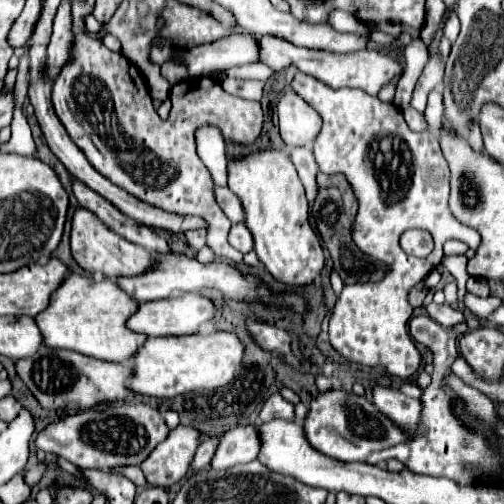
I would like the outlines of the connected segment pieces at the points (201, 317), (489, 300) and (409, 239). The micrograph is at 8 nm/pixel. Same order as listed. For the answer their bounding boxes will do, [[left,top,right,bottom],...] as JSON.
[[127,293,217,337],[465,293,501,319],[401,229,434,257]]

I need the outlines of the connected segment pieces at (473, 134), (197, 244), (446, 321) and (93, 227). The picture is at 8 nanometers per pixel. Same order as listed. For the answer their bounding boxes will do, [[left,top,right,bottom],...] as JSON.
[[469,123,483,153],[185,229,205,251],[425,303,465,327],[71,209,149,277]]

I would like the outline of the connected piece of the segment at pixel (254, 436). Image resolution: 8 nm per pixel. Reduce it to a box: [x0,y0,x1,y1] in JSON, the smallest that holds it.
[211,425,261,469]

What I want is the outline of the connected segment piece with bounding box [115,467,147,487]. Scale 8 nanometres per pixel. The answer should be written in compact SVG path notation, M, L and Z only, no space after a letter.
M119 467L119 469L115 469L115 471L123 473L125 477L129 477L129 479L131 479L135 485L139 485L139 487L147 485L147 479L145 479L145 475L143 475L143 471L141 471L139 467Z

